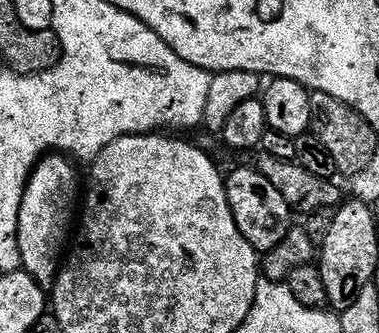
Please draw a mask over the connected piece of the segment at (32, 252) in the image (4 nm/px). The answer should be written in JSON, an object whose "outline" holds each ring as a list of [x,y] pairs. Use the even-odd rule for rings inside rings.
{"outline":[[[54,153],[42,158],[28,180],[25,196],[21,200],[17,224],[21,268],[44,288],[50,287],[58,276],[61,259],[73,234],[71,221],[74,218],[76,221],[77,207],[81,202],[81,178],[79,182],[79,174],[75,169],[76,163],[64,155]]]}

